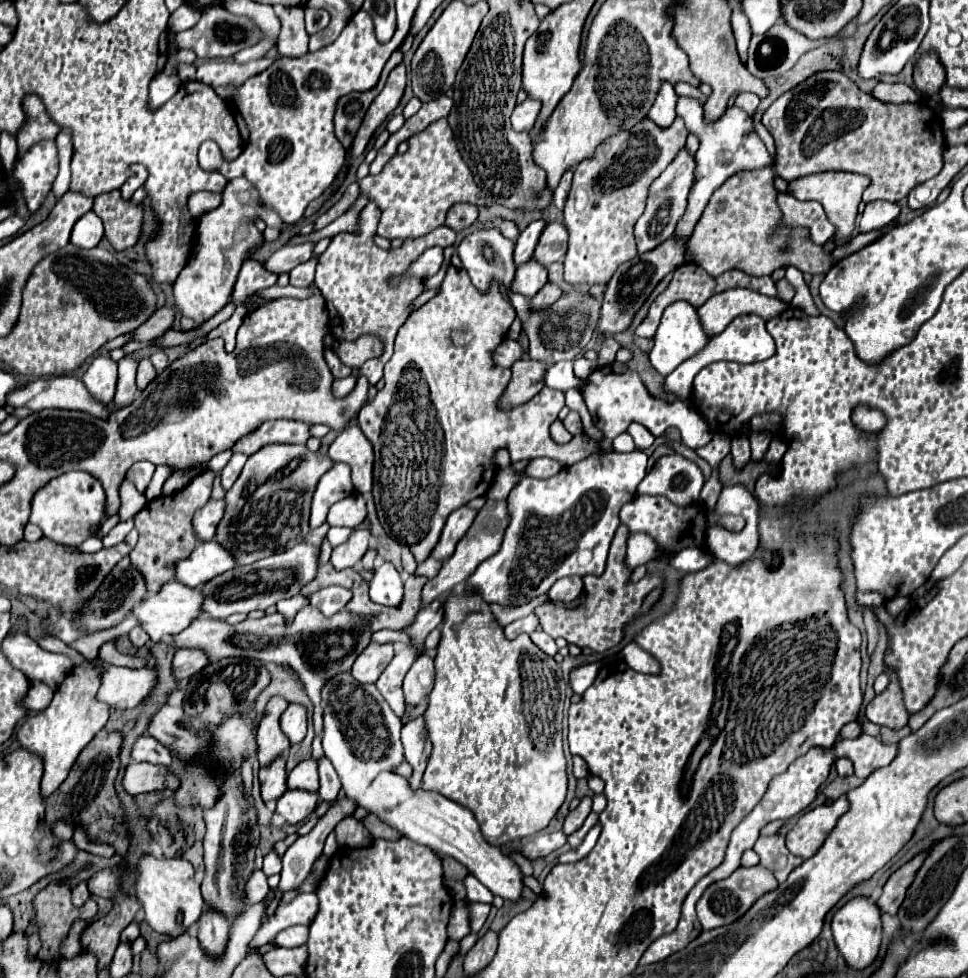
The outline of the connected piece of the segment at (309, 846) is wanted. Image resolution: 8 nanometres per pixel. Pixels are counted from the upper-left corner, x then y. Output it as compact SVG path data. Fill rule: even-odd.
M349 798L337 800L309 834L299 836L297 842L289 846L289 850L281 858L283 870L281 870L279 886L273 890L275 896L289 892L289 890L297 890L301 886L301 882L311 872L315 860L321 856L323 844L325 844L325 838L329 836L329 832L333 832L333 828L337 826L337 822L341 818L351 816L353 810L355 810L353 800L349 800Z

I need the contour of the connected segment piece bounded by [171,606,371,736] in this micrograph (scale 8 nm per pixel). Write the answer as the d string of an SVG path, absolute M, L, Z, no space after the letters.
M307 606L295 616L291 626L287 626L283 622L283 616L277 612L271 616L263 616L259 620L247 618L233 626L227 624L225 620L197 618L197 620L193 620L193 624L189 624L189 628L175 634L171 644L175 648L201 648L207 652L209 662L221 660L227 656L245 656L245 658L255 658L255 660L289 666L307 688L307 696L313 702L315 735L321 736L323 731L323 708L319 704L321 686L337 672L349 672L355 658L369 644L369 638L371 638L369 624L365 620L349 614L347 610L343 610L331 618L325 618L317 608Z

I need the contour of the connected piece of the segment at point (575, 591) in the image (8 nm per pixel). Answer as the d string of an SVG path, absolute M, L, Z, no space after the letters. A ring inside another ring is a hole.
M569 576L557 580L551 586L549 598L553 602L573 602L577 596L581 596L581 592L583 592L583 580L579 576Z

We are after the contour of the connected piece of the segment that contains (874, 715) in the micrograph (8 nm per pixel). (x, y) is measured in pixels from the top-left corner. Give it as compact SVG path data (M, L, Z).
M885 666L885 674L889 676L889 686L885 688L883 694L876 695L871 704L867 706L867 718L879 726L889 726L889 728L901 728L907 724L909 712L905 710L903 696L901 696L901 686L897 680L897 674L893 668Z

